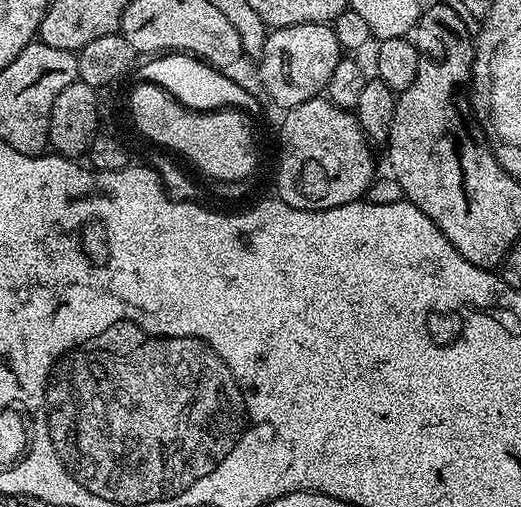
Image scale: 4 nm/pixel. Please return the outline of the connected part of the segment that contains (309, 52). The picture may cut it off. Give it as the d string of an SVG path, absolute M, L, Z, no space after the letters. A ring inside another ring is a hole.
M302 23L273 28L258 58L260 85L274 104L281 105L281 110L293 109L327 90L330 75L334 67L338 67L341 56L342 50L331 24Z

